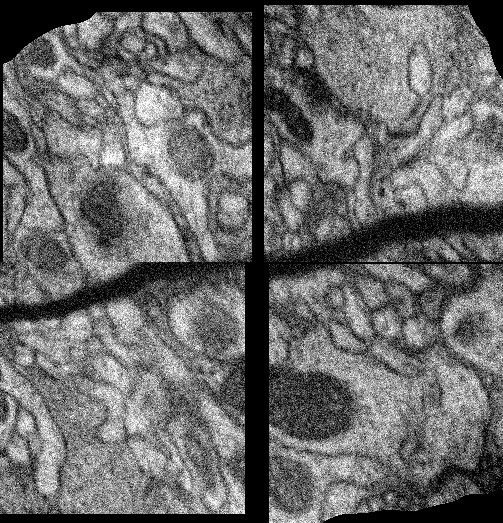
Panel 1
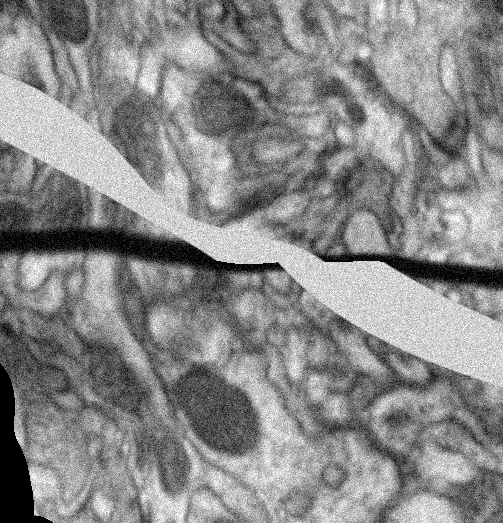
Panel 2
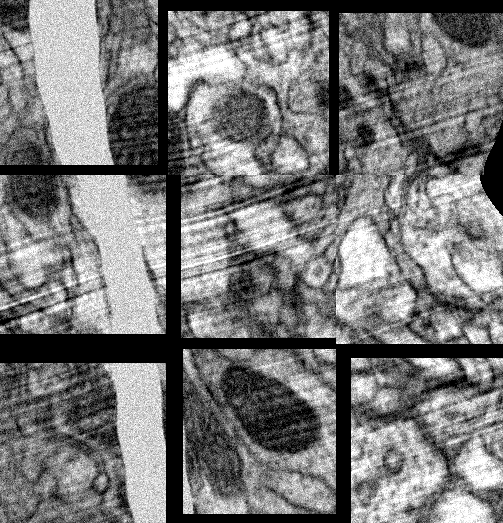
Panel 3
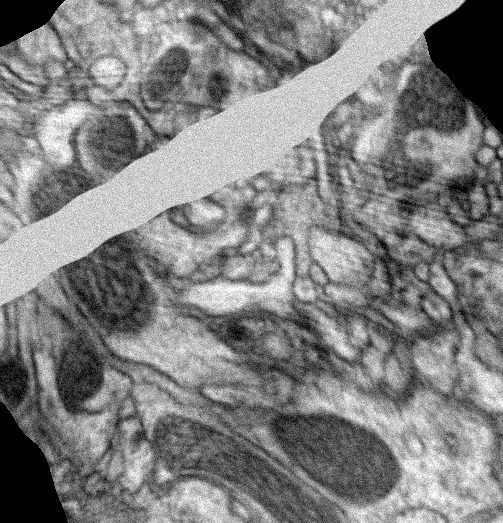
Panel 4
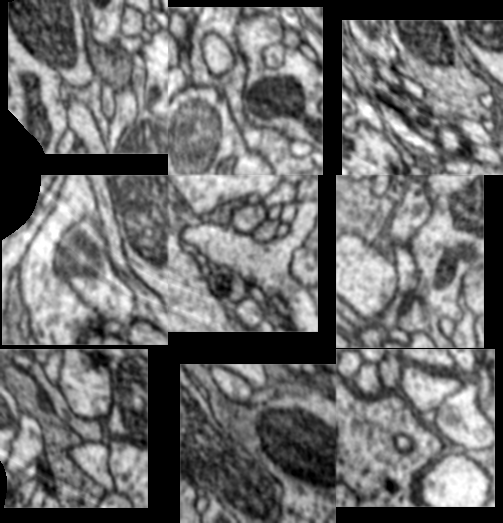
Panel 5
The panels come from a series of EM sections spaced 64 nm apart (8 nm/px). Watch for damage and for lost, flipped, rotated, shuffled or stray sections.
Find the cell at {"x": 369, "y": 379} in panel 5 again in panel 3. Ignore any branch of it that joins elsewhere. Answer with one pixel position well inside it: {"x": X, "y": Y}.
{"x": 389, "y": 402}

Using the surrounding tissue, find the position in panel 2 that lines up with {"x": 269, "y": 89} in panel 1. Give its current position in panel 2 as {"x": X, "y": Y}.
{"x": 333, "y": 80}

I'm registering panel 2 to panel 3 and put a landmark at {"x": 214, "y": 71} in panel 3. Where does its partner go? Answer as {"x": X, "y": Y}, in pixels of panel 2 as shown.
{"x": 184, "y": 53}

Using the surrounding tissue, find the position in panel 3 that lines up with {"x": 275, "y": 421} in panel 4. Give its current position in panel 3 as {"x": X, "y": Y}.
{"x": 229, "y": 370}

